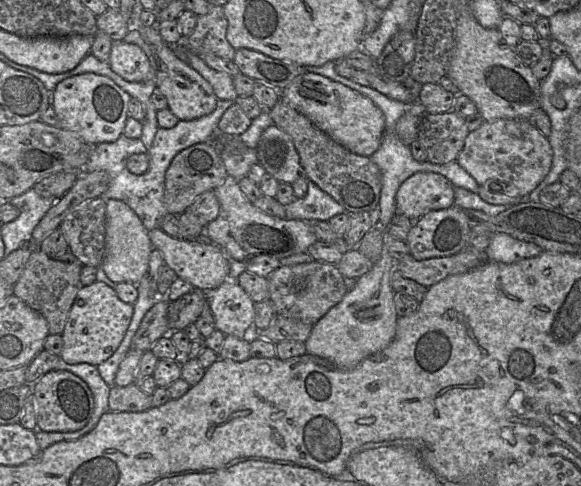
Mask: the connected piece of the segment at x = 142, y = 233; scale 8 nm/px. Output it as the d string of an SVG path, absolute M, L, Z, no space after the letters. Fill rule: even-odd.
M107 200L105 254L101 264L107 277L117 284L137 284L142 277L148 274L150 254L153 248L149 231L137 214L121 200Z

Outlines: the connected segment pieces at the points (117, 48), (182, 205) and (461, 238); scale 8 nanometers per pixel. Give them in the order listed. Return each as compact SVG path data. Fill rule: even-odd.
M125 41L113 42L109 67L124 80L133 83L155 80L156 69L153 68L142 49Z
M210 142L195 144L179 152L165 174L164 203L169 213L181 215L201 194L223 185L227 170L217 146Z
M453 205L450 208L430 211L414 221L407 239L410 253L417 260L445 257L456 254L468 245L471 227L465 210Z

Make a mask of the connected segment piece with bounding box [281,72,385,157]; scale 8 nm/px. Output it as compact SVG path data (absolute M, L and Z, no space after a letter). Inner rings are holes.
M307 72L294 78L281 94L293 109L351 152L370 157L379 149L385 116L370 98L360 92L323 75Z

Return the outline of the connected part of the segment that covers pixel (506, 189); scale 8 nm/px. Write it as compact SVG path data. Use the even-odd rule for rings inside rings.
M526 119L489 120L468 133L456 161L480 186L488 183L491 191L526 198L549 173L552 165L552 149L548 139Z

